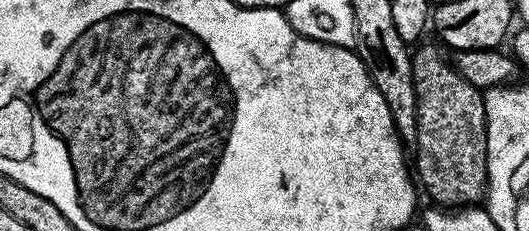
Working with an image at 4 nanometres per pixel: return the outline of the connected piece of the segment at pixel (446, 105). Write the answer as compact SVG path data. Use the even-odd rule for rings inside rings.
M418 44L411 53L417 100L415 177L419 185L421 180L420 188L429 192L433 200L430 202L438 206L476 205L486 196L489 188L485 95L482 90L467 83L463 75L459 75L440 44L425 44Z

